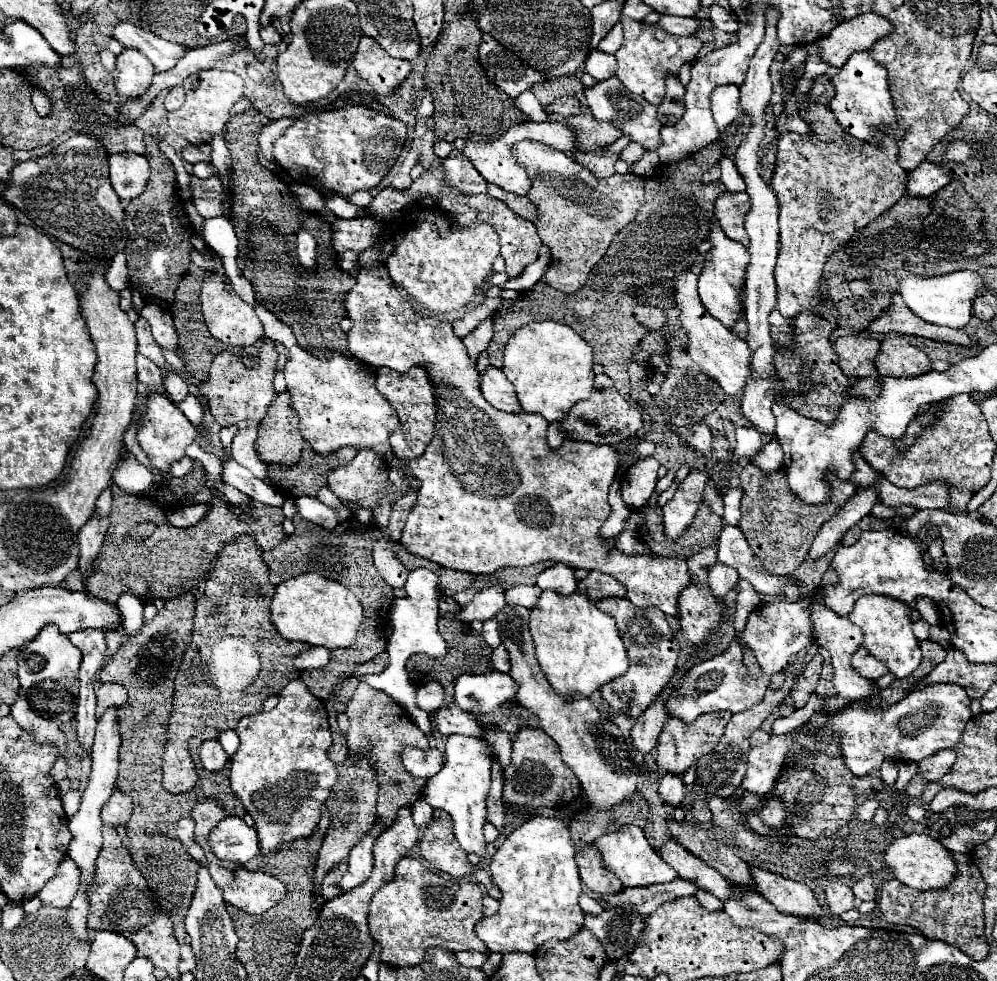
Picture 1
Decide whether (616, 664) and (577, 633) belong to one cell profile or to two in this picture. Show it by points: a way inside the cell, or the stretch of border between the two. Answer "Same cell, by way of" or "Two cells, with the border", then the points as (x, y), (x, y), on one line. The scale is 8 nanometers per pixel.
Same cell, by way of (600, 639)

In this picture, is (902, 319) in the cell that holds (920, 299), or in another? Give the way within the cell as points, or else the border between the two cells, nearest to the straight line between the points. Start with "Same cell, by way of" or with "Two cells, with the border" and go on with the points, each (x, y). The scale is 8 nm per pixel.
Two cells, with the border (899, 295), (900, 298), (903, 298), (908, 310), (911, 310), (912, 314), (917, 315), (923, 321), (955, 329), (963, 328)

